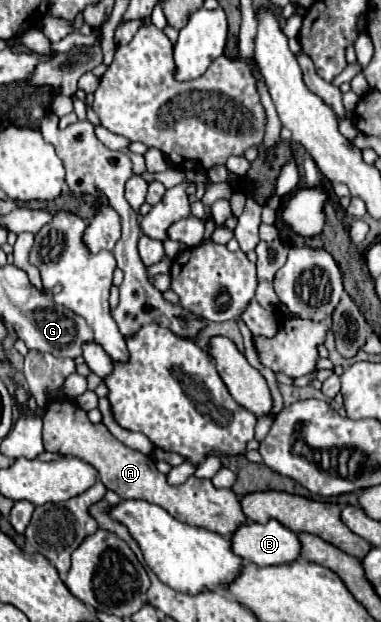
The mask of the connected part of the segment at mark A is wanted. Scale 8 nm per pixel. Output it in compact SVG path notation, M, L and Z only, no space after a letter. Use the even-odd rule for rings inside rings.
M68 398L48 402L44 416L44 448L46 452L86 460L100 472L100 480L106 490L116 492L122 500L146 500L150 504L158 504L170 516L190 526L206 528L210 532L230 538L242 524L246 524L240 498L232 490L218 490L212 486L210 480L202 480L200 486L200 478L196 476L190 476L180 486L168 484L166 476L156 468L150 456L144 456L142 452L118 442L104 424L92 424L88 420L88 414Z

